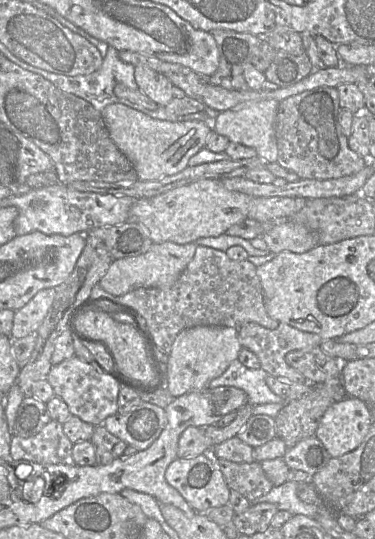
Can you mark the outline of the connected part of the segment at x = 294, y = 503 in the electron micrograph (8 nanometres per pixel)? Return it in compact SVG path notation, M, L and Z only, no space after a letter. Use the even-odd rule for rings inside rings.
M286 481L280 486L273 486L271 491L250 503L268 502L275 504L279 510L286 510L292 515L305 515L314 517L318 513L317 506L301 501L297 495L300 483L296 481Z

